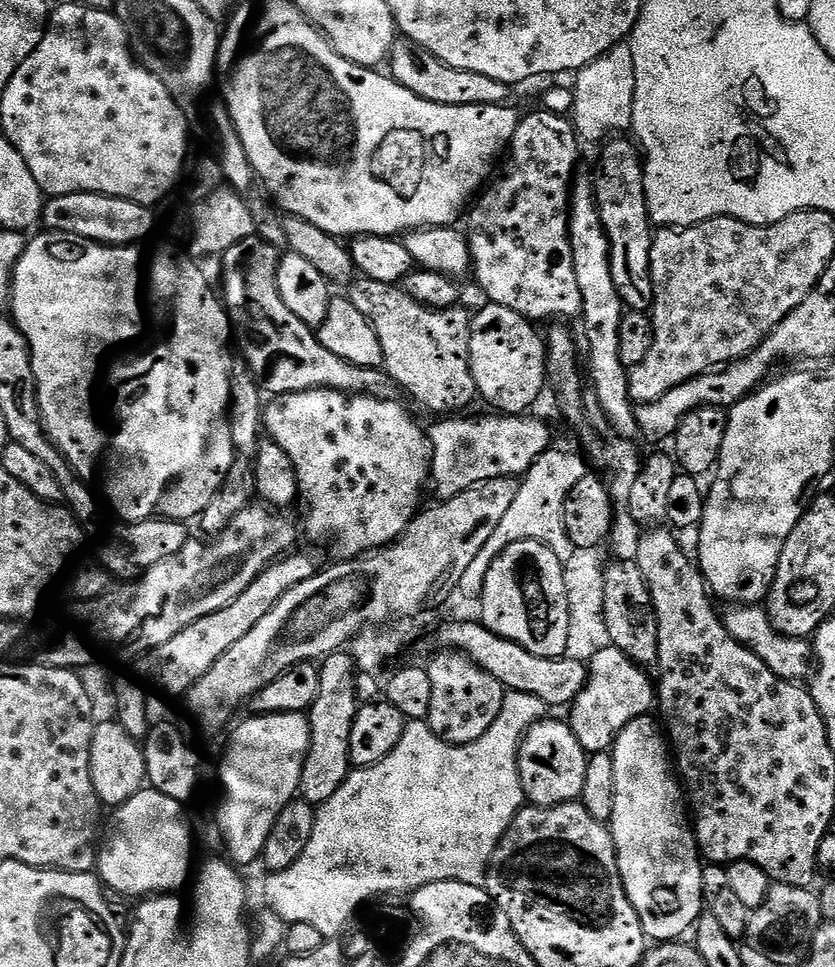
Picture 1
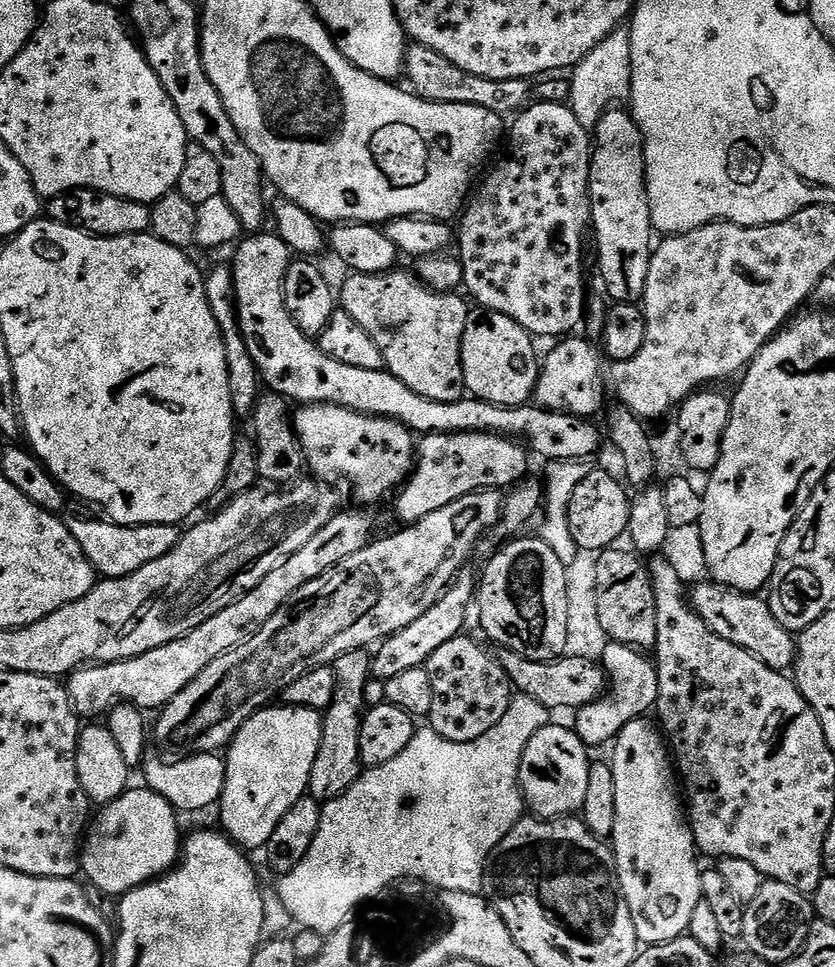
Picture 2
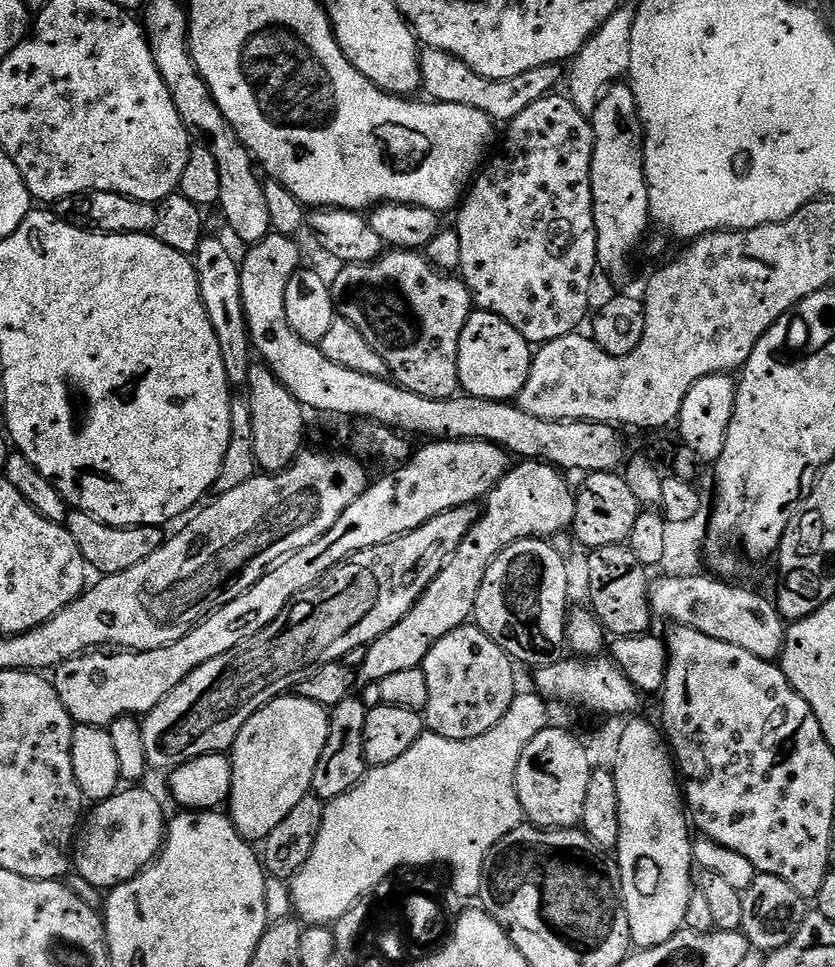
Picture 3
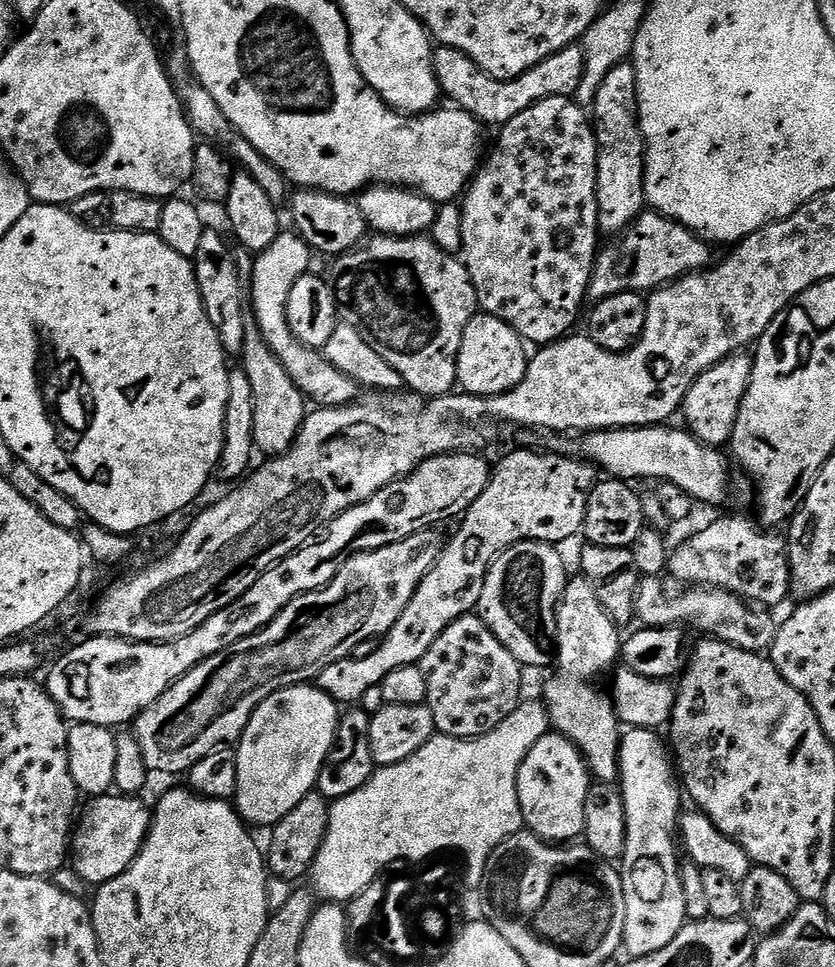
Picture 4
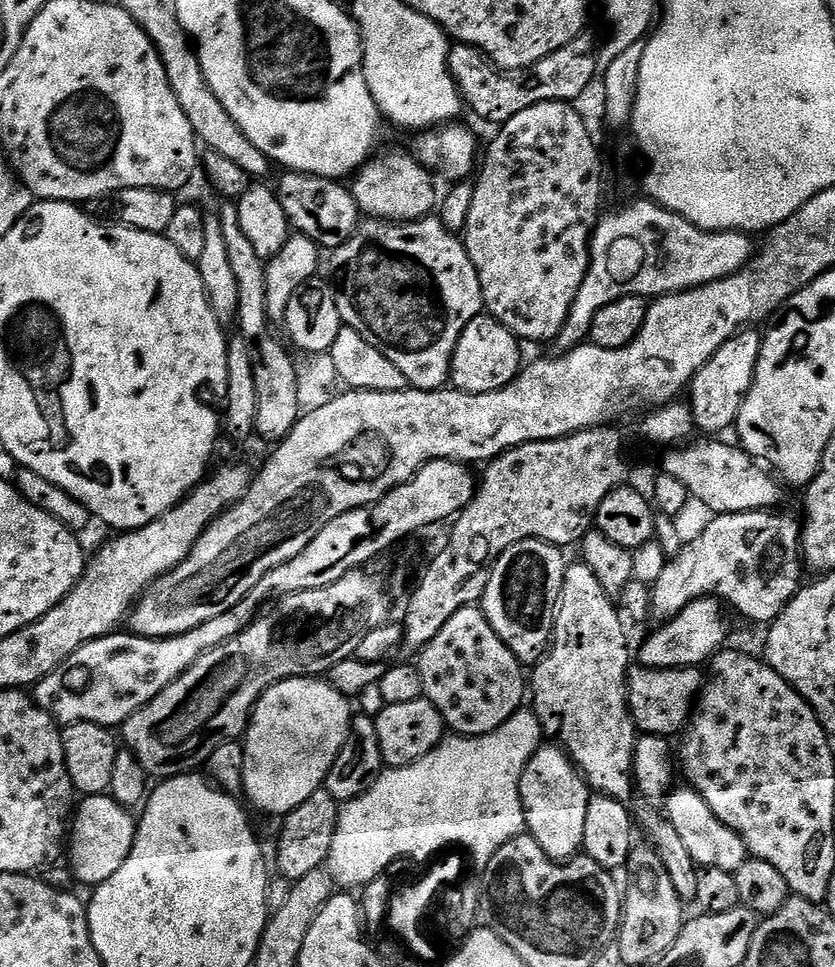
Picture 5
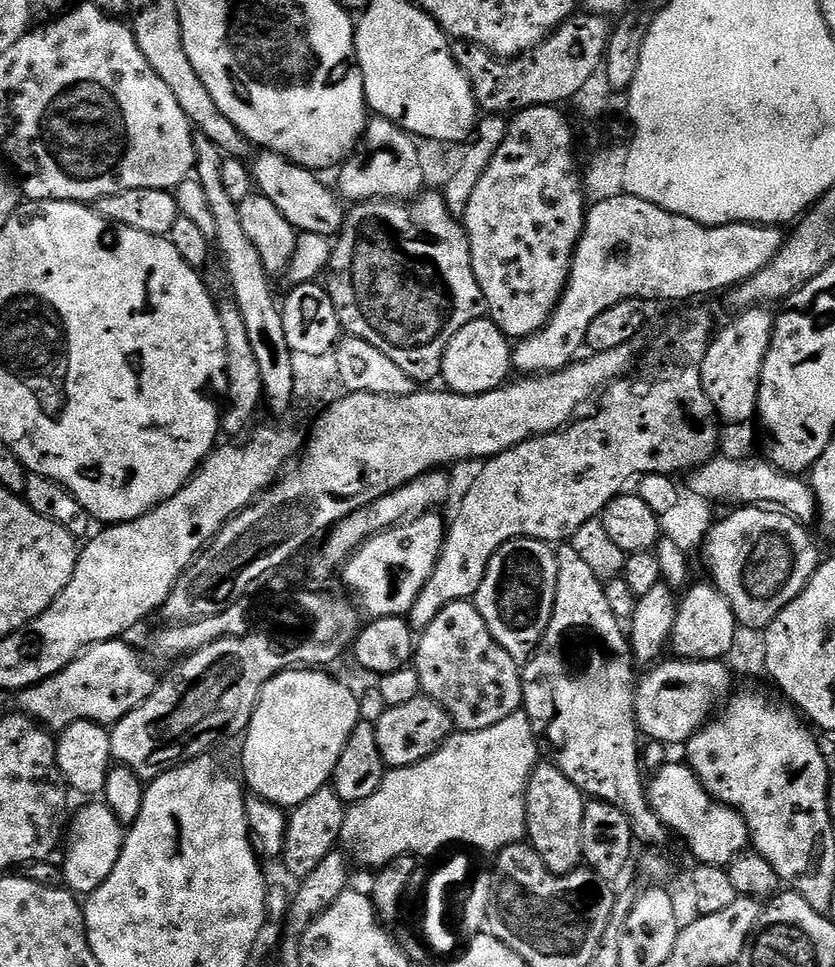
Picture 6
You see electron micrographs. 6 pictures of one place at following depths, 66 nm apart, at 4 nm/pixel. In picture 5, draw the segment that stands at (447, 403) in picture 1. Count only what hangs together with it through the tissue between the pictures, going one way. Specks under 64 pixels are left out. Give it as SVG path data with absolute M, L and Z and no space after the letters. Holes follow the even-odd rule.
M435 215L413 220L411 224L364 218L352 237L331 256L326 272L328 268L332 275L331 290L341 325L362 334L378 354L386 354L386 358L402 370L411 387L423 392L437 392L445 387L452 375L452 355L462 330L485 311L478 270L474 270L463 239L446 230Z

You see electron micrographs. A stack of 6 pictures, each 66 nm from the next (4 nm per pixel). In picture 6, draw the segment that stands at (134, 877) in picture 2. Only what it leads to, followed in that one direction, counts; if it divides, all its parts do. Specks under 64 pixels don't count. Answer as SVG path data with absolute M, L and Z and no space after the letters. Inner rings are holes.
M88 802L85 808L80 808L71 817L66 828L66 843L63 845L64 860L62 867L64 870L64 884L73 893L91 894L110 878L114 866L124 849L124 838L126 835L125 825L114 818L114 814L109 810L108 805L103 802Z

